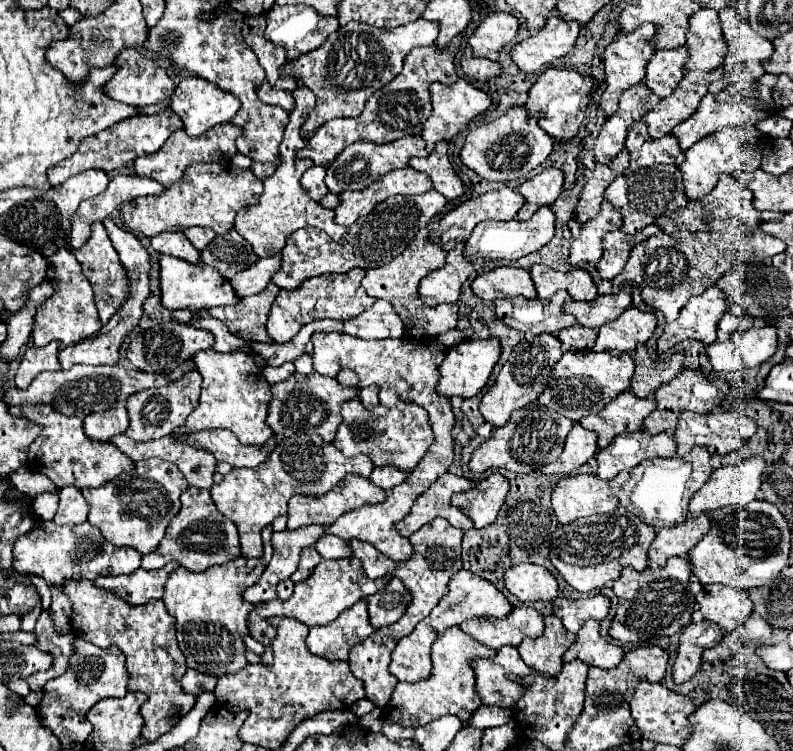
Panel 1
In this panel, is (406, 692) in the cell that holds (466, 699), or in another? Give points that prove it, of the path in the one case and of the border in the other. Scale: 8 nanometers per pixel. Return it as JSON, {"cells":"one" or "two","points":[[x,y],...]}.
{"cells":"one","points":[[436,696]]}

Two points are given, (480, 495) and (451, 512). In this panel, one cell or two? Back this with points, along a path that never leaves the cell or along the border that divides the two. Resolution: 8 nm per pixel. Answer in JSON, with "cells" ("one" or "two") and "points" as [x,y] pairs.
{"cells":"two","points":[[473,526],[472,518],[465,514],[465,511],[462,511],[460,507],[452,503],[452,497],[456,493],[473,489],[477,483]]}

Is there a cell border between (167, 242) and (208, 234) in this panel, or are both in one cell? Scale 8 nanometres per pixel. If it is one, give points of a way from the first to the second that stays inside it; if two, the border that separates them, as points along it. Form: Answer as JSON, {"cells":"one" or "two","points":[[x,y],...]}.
{"cells":"two","points":[[184,232],[184,235],[190,239],[192,245],[201,252]]}

